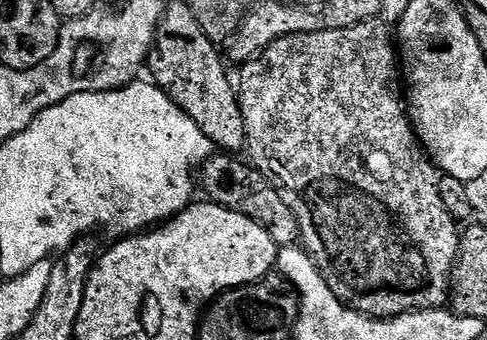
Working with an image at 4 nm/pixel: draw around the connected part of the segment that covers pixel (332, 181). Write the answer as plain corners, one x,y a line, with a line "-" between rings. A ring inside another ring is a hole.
367,22
348,26
344,30
320,30
312,34
285,36
263,48
253,60
241,65
242,77
237,77
236,80
238,105
244,114
245,151
250,152
249,163
260,174
264,174
264,178
268,178
280,198
288,202
292,214
296,214
301,243
306,243
305,251
316,262
332,294
336,294
336,298
340,298
348,307
364,313
365,316
373,316
376,320
391,320
394,316
403,316
405,312
446,308
451,299
450,281
454,274
454,265
460,259
460,228
445,209
441,198
442,176
414,135
414,125
408,115
408,108
404,103
404,88
400,83
400,56
396,51
396,40
392,32
390,37
390,32
385,27
389,28
382,22

